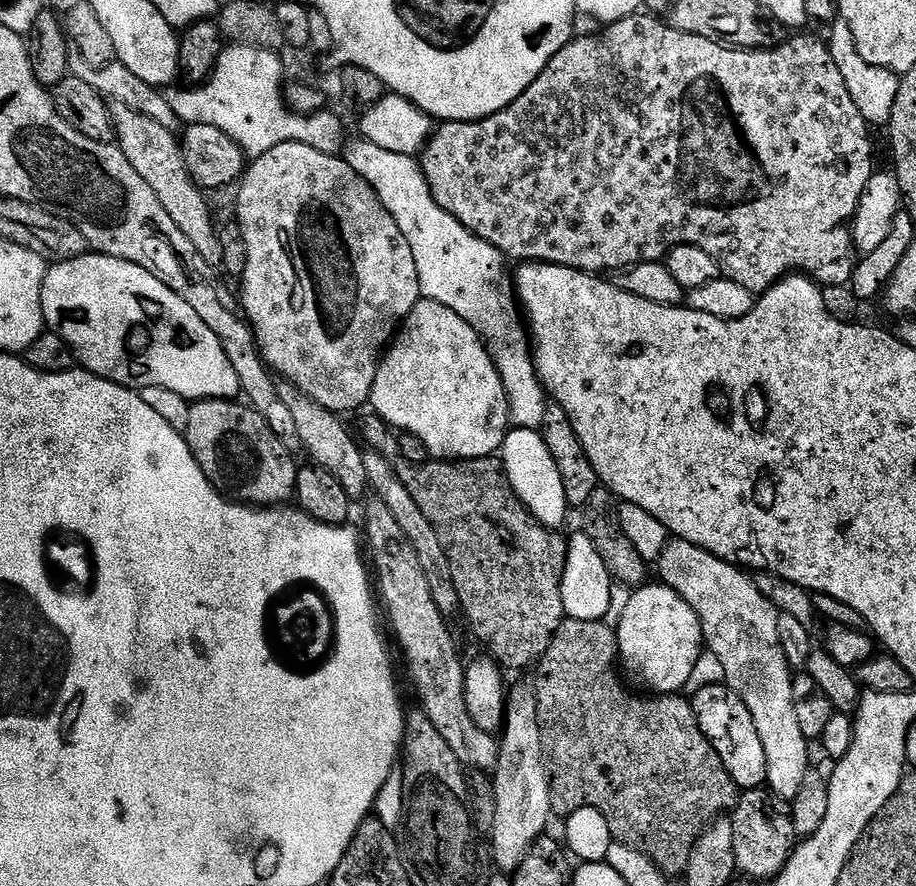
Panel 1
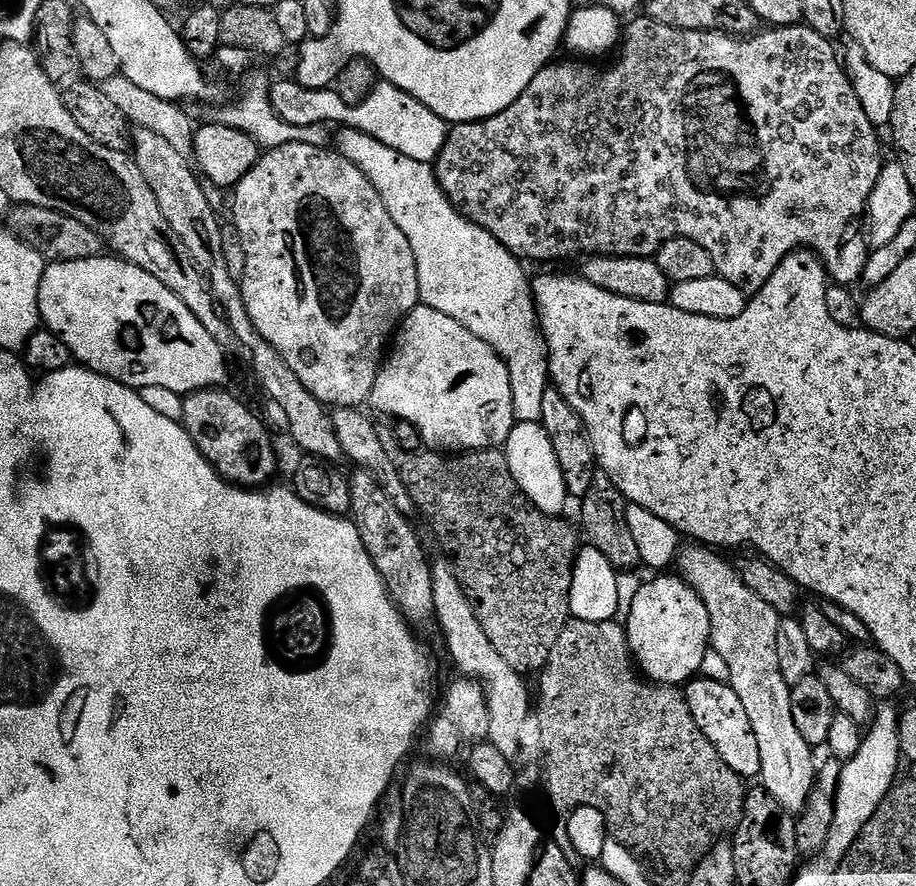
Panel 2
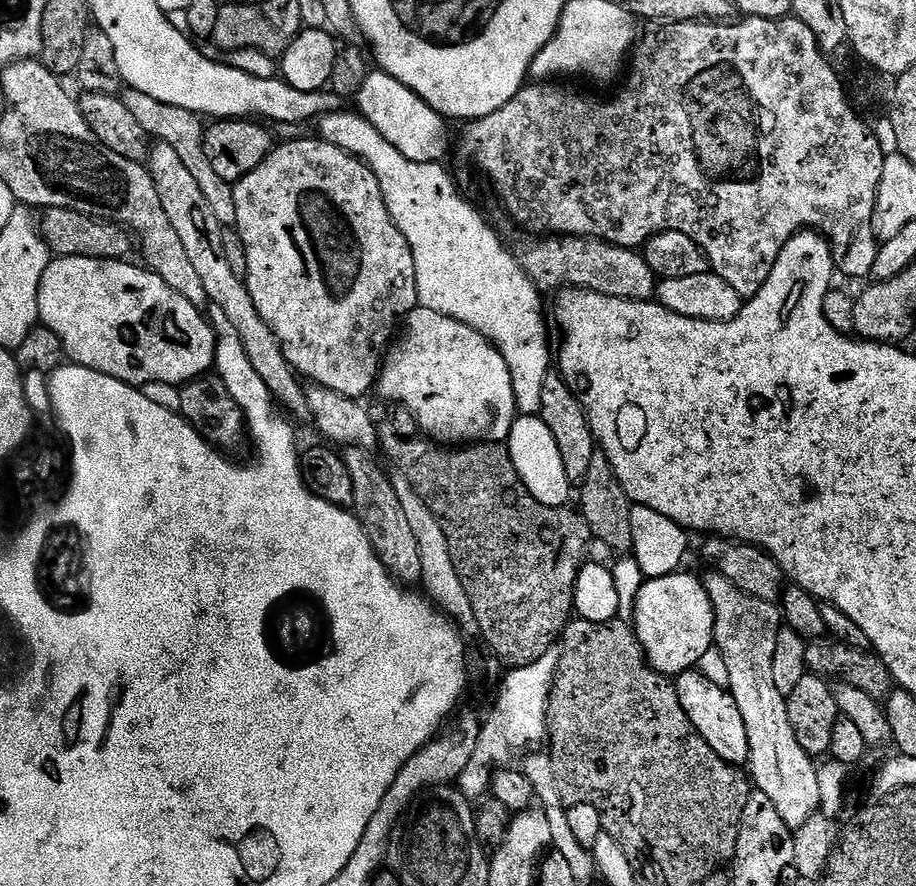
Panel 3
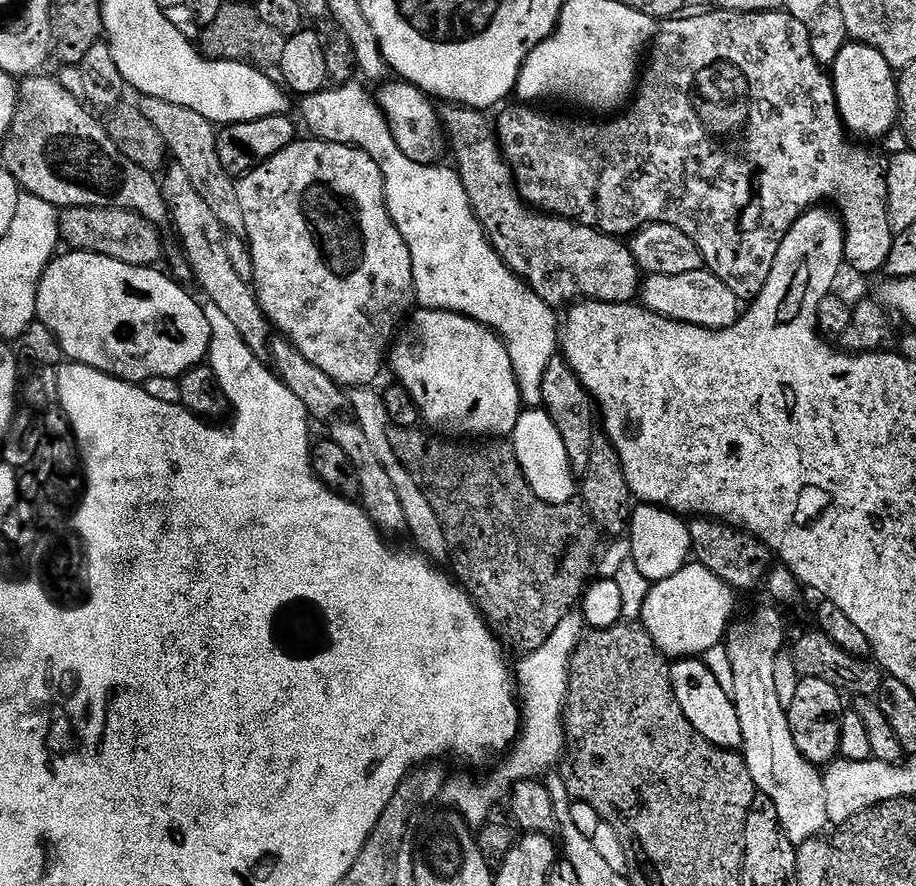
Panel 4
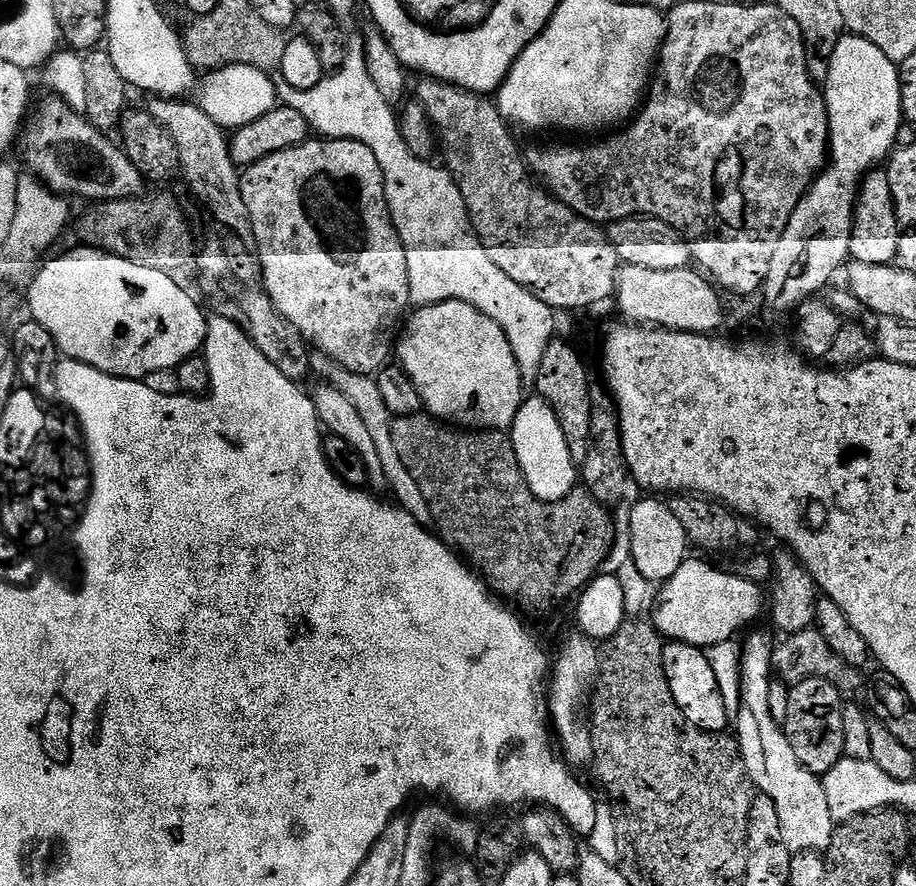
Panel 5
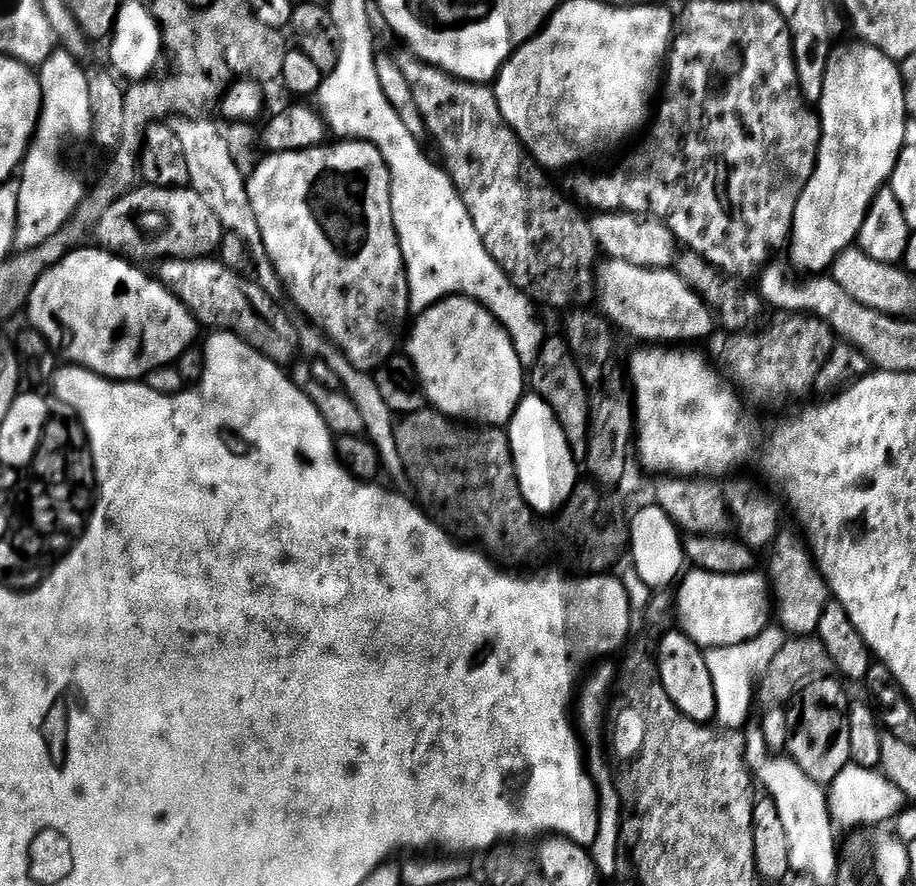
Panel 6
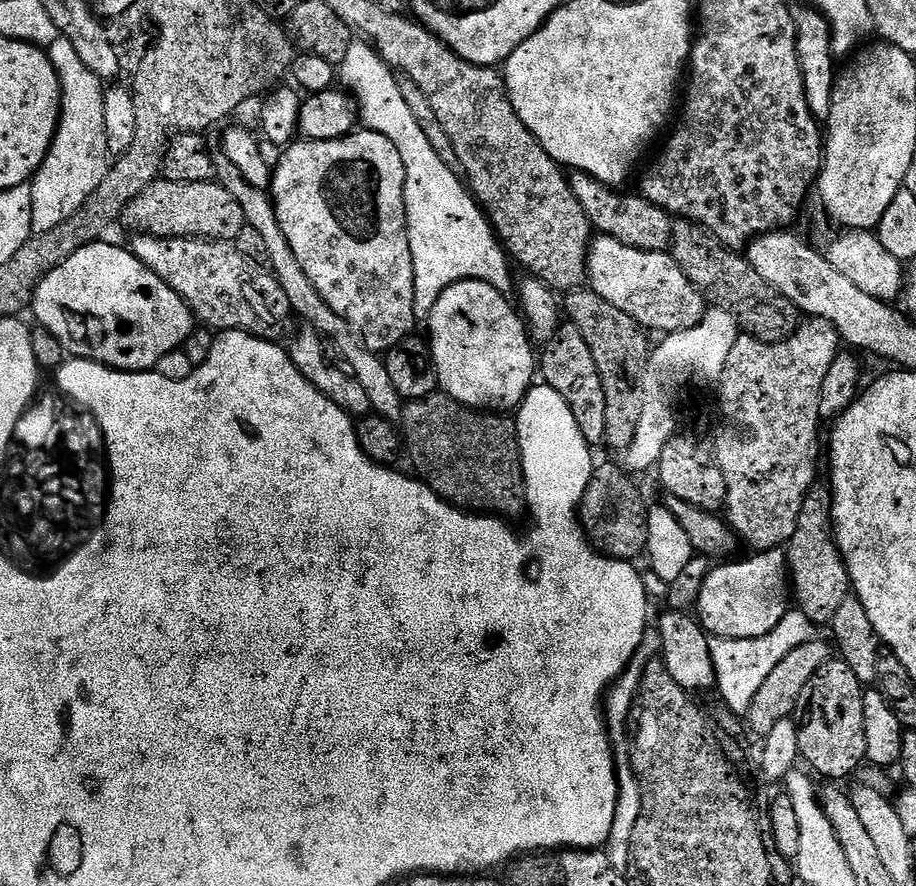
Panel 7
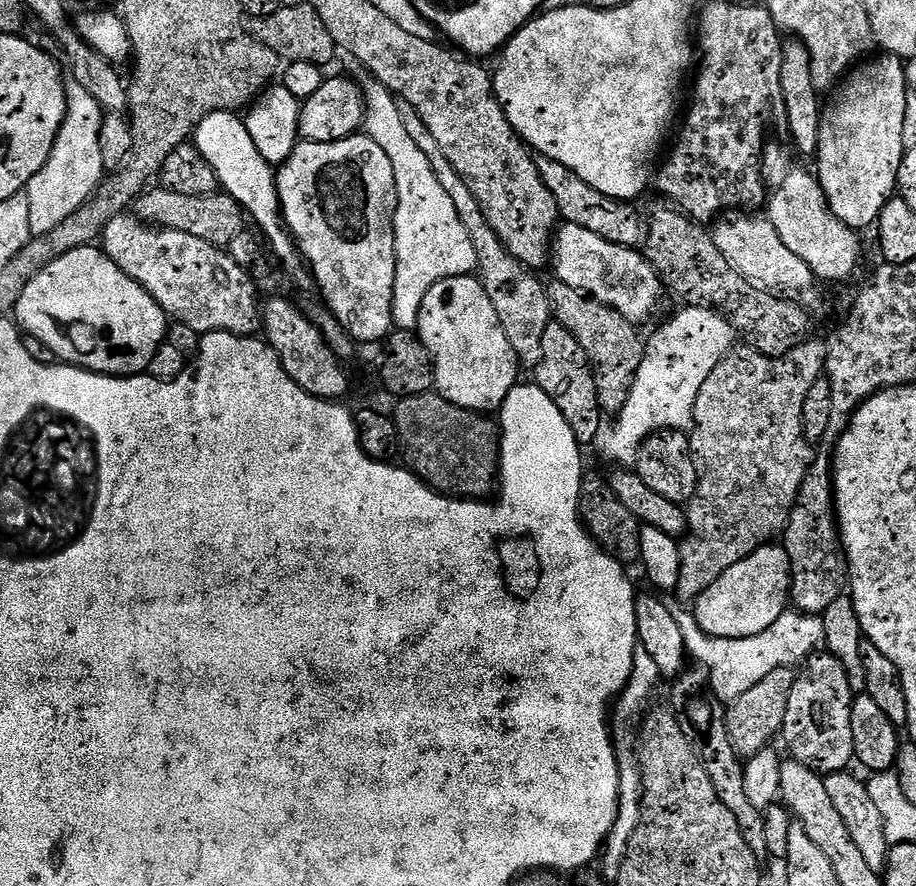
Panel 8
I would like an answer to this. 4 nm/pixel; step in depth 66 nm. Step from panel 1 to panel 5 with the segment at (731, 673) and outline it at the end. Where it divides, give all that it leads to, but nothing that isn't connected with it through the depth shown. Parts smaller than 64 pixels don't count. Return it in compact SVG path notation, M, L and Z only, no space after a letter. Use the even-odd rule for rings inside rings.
M751 632L747 633L748 641L743 641L740 649L740 709L734 717L735 739L752 783L763 795L770 797L778 809L782 838L786 838L788 847L796 854L820 850L816 848L827 850L832 847L834 821L821 777L798 762L798 754L794 754L794 746L790 746L788 735L778 723L777 713L770 710L774 640L764 632Z

